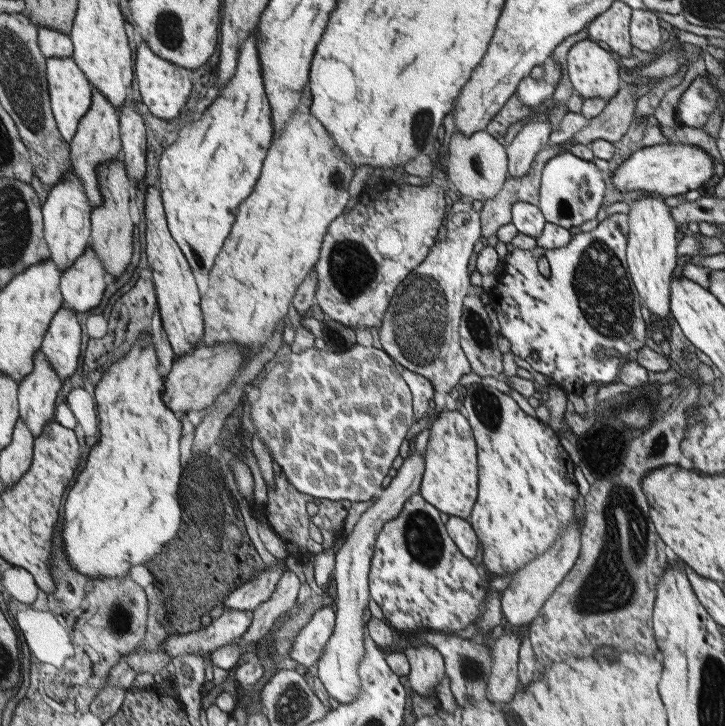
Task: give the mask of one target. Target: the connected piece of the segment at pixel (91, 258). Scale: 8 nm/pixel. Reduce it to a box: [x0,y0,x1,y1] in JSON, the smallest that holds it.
[61,246,108,312]

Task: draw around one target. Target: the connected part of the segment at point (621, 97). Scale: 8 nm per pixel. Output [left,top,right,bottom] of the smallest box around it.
[573,84,636,145]

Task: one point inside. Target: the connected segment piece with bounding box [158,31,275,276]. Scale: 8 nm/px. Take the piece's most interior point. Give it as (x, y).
(213, 165)

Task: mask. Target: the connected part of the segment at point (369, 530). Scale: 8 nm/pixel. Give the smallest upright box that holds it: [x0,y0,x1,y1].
[317,451,425,704]

